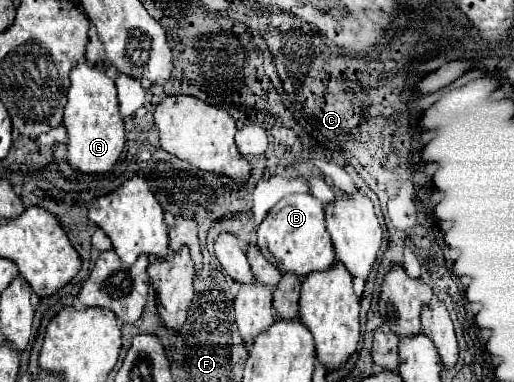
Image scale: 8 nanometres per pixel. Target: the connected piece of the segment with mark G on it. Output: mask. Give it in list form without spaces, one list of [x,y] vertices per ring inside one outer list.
[[[85,59],[71,69],[71,87],[67,91],[67,105],[63,113],[67,129],[67,161],[83,173],[107,173],[119,159],[125,145],[123,119],[119,115],[119,101],[115,81],[107,77],[99,65],[89,65]]]

